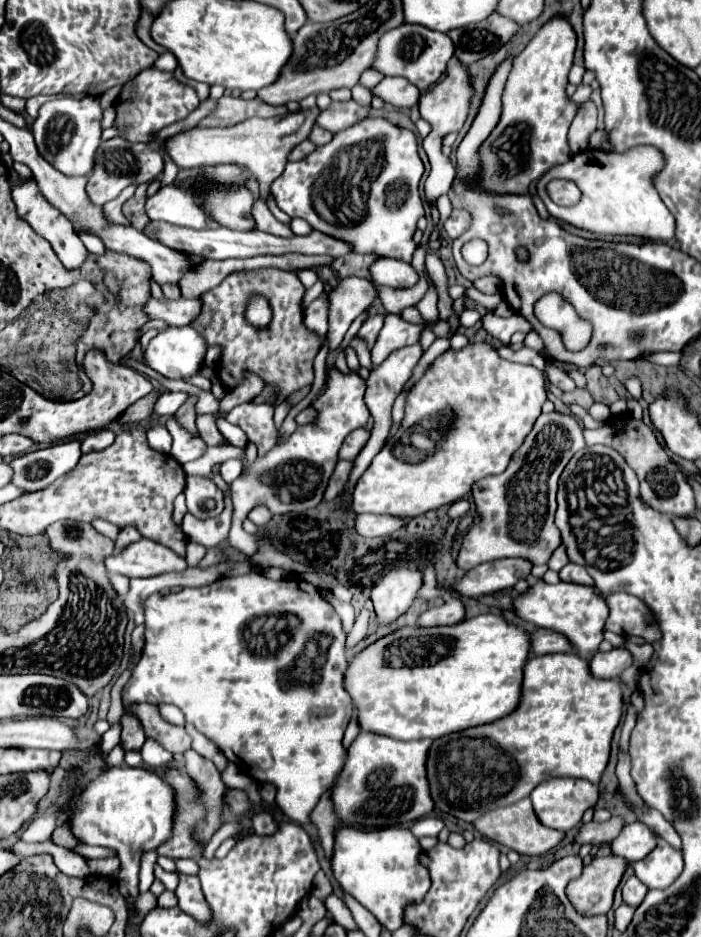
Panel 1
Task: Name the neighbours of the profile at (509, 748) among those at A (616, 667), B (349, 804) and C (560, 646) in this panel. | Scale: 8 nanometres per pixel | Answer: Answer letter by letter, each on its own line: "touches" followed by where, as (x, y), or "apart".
A: touches (598, 676)
B: touches (427, 776)
C: touches (551, 653)

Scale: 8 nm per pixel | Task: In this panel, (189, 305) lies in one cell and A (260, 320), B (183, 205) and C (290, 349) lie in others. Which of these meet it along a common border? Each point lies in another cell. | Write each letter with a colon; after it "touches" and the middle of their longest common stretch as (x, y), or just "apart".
A: apart
B: apart
C: touches (198, 312)

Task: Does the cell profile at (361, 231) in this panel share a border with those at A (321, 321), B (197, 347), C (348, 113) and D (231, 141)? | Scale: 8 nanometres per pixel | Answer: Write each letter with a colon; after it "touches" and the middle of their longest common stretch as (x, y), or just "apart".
A: apart
B: apart
C: touches (350, 126)
D: touches (277, 177)

